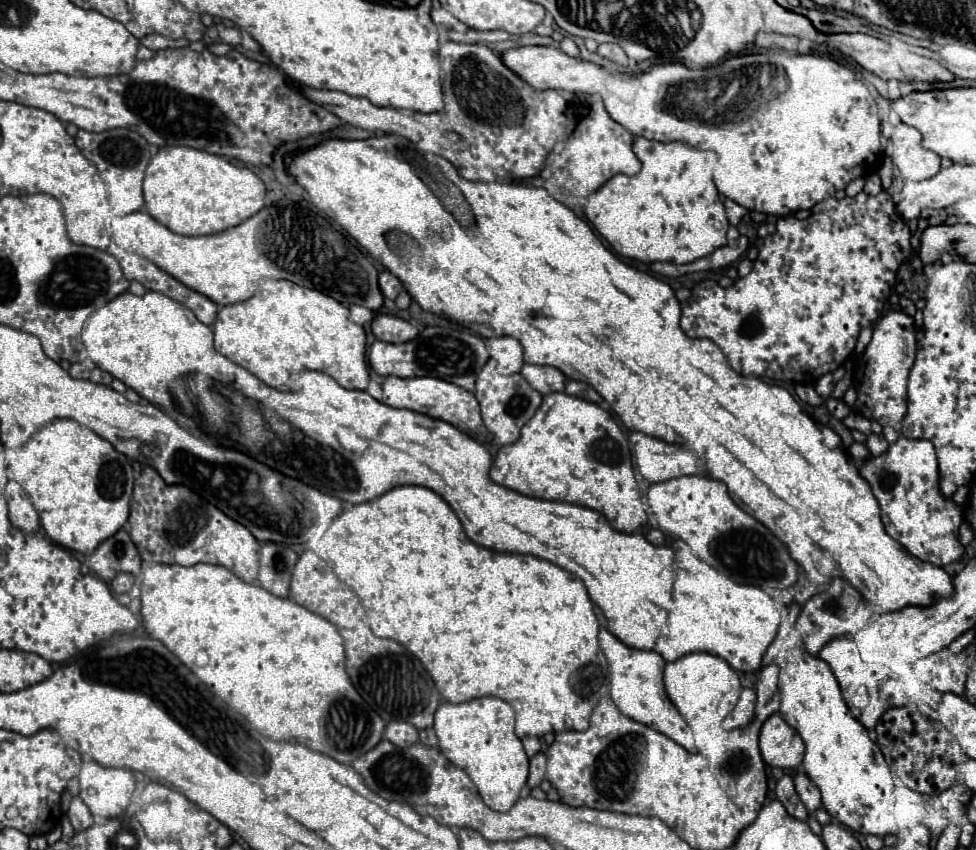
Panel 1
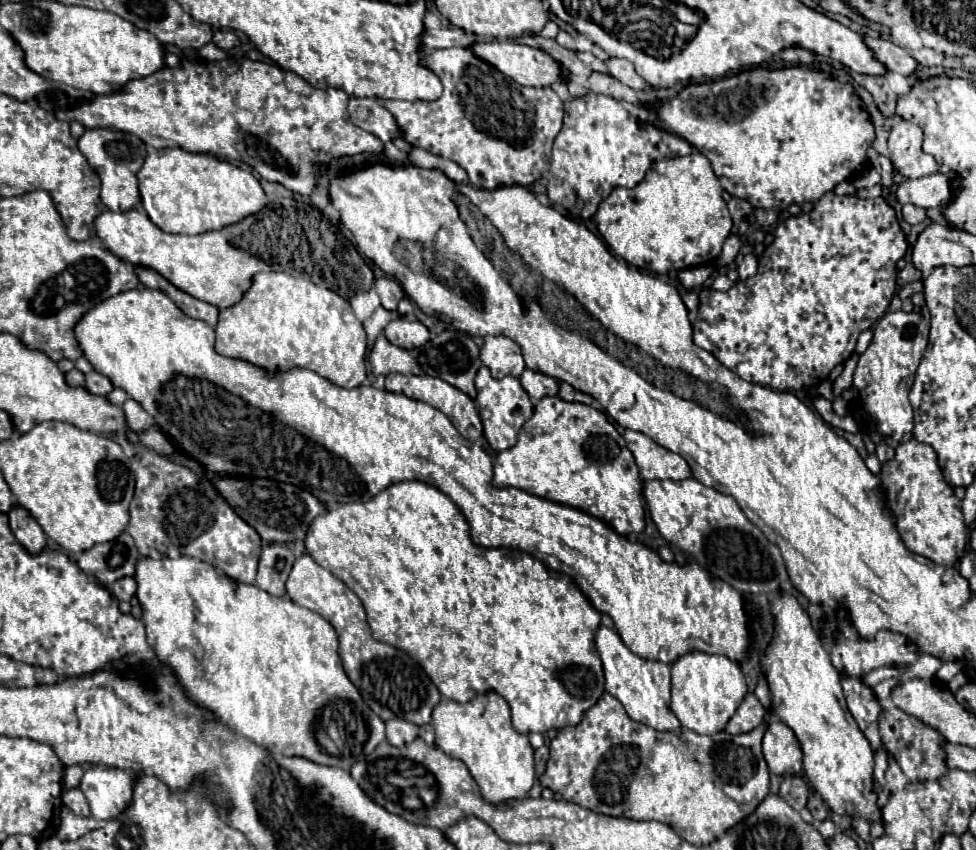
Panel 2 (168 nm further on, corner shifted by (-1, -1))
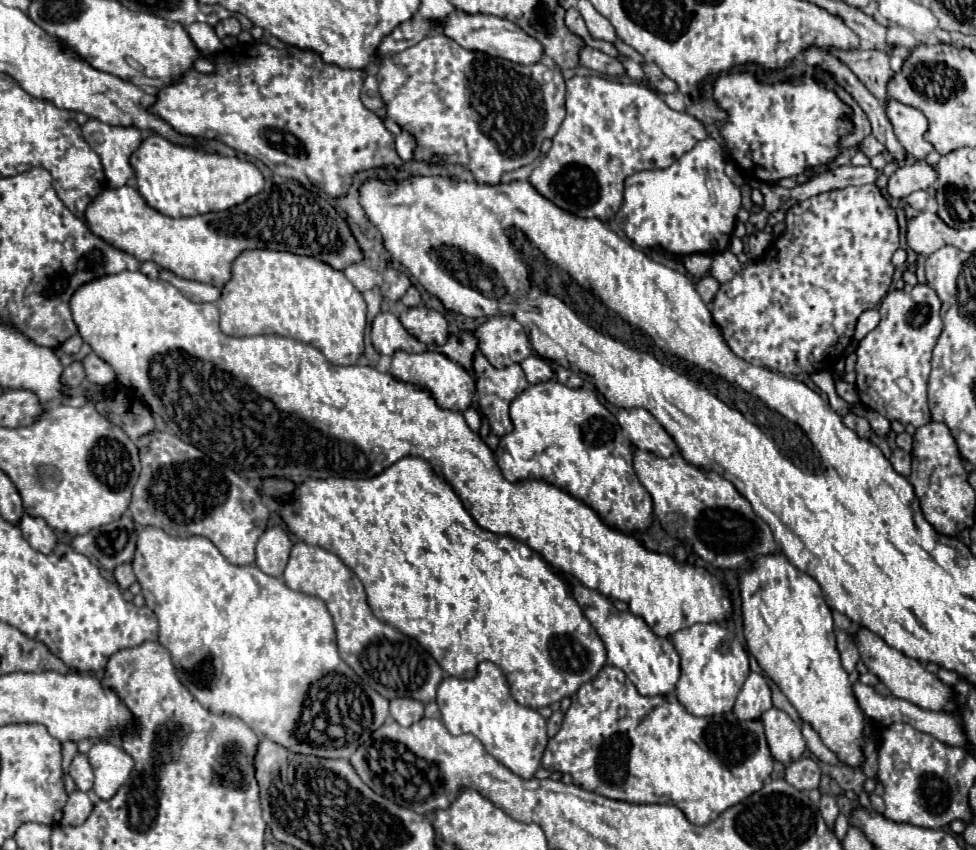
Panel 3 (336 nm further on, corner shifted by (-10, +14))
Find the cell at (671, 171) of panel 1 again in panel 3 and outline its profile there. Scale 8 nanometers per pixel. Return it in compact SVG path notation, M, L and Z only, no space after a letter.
M714 138L700 140L670 168L644 170L624 180L624 202L618 210L618 226L640 248L662 246L664 250L688 254L718 254L730 244L736 214L742 206L740 190L724 174L726 156Z

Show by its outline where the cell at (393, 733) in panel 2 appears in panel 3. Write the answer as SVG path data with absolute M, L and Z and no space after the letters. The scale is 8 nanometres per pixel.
M396 698L390 702L390 714L400 726L412 726L424 716L424 704L420 704L418 700Z

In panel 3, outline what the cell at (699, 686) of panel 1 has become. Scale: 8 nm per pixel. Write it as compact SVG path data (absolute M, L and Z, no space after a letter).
M694 624L672 634L670 640L682 658L682 674L676 684L676 696L680 704L694 716L730 712L744 680L750 674L748 652L738 642L736 634L720 624Z

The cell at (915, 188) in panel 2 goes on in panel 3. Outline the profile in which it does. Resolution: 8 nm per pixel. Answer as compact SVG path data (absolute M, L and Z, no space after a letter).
M912 162L898 168L888 180L888 192L892 198L906 198L914 190L930 188L938 178L938 170L926 162Z

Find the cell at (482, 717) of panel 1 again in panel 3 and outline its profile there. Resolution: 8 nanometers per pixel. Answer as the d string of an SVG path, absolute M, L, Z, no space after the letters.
M482 662L478 666L478 674L472 680L452 676L444 678L438 686L436 702L442 712L442 722L450 734L474 734L490 756L494 756L520 778L528 780L536 774L548 744L546 722L536 710L520 706L510 696L508 680L496 664Z

